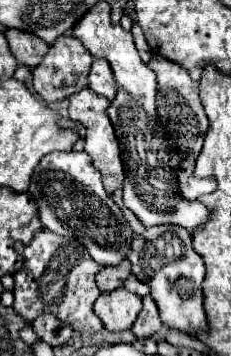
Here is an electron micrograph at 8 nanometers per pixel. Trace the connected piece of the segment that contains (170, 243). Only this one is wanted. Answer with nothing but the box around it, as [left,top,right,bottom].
[127,227,207,333]

